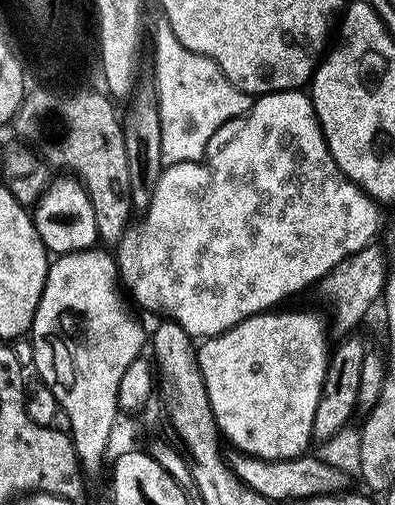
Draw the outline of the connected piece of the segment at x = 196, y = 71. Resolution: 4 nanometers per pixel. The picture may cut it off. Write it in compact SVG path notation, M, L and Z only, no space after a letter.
M162 26L154 36L154 84L158 87L156 103L162 135L162 162L166 166L189 160L201 161L206 155L212 134L216 134L216 130L220 130L220 126L224 126L229 120L245 116L252 103L247 93L230 84L230 79L220 70L220 66L216 66L216 62L212 62L212 58L188 50L168 26Z

